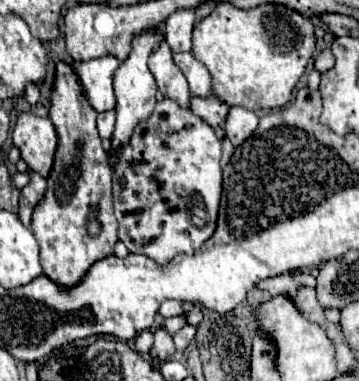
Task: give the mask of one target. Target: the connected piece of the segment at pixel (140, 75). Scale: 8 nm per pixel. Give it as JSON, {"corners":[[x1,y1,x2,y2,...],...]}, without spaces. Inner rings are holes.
{"corners":[[149,29,143,31,139,37,133,39,133,49,129,53,129,57,121,63,121,67,117,69,117,75,113,75,113,85,115,85,115,97,117,97,117,123,115,123,115,131,111,137,111,143,115,147,123,147,125,139,129,139,129,135,133,135,133,127,141,121,147,119,155,107,155,93,157,93,157,85,155,79,147,67,147,59,149,55,157,49,157,43,163,41,161,29]]}

